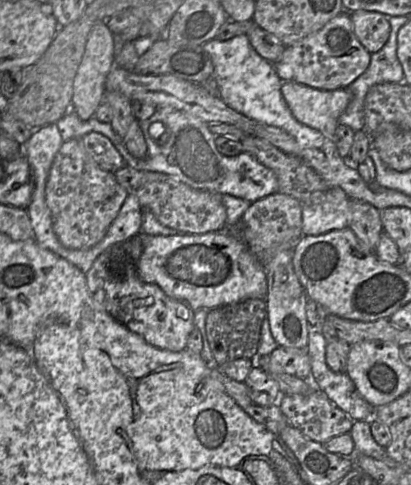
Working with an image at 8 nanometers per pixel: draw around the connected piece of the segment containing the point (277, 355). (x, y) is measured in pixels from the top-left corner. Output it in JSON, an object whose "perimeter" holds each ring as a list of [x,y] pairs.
{"perimeter":[[[278,346],[268,355],[263,368],[268,373],[286,373],[300,379],[311,374],[311,363],[307,349]]]}

